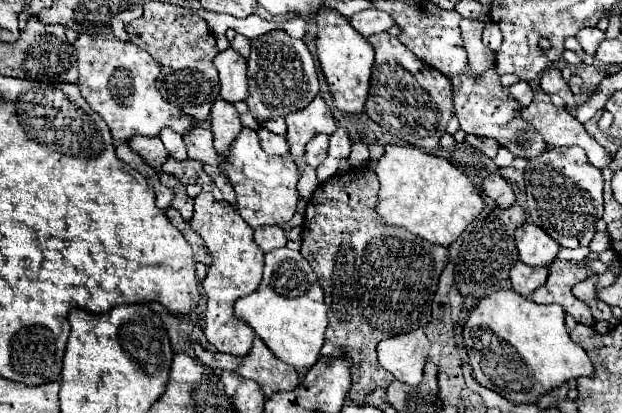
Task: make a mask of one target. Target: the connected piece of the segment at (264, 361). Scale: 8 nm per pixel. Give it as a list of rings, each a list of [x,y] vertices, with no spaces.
[[[255,337],[251,353],[245,357],[235,357],[225,353],[207,353],[197,343],[195,343],[195,355],[207,367],[239,373],[241,377],[257,381],[265,397],[271,397],[273,391],[295,389],[301,383],[299,371],[275,359],[273,353],[267,349],[267,345],[259,337]]]

